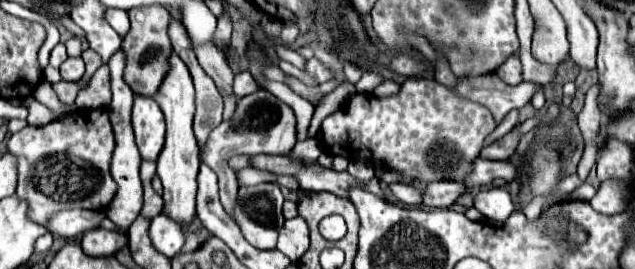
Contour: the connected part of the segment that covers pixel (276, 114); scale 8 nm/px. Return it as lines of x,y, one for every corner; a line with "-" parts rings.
256,91
254,95
246,95
238,101
236,113
230,121
222,121
210,135
206,145
200,151
202,163
212,167
216,171
219,184
219,197
226,209
226,213
232,217
236,197
238,197
239,185
236,174
233,170
228,170
228,159
232,155
248,153
248,155
258,155
258,153
268,153
268,155
282,155
288,153
296,143
296,117
294,111
282,103
278,97
270,95
268,91

